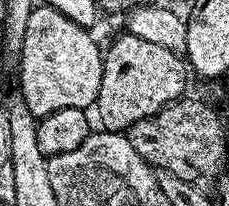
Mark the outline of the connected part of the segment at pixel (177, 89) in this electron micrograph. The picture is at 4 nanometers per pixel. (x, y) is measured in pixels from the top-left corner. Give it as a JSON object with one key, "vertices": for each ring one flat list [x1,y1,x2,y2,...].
{"vertices":[[123,35,104,52,102,86,94,105,94,112,100,115,104,123,101,125,107,131,118,133,161,112,168,104,173,104,185,95,186,64,177,53,166,50,166,46,157,46,155,42,146,42,146,38]]}

